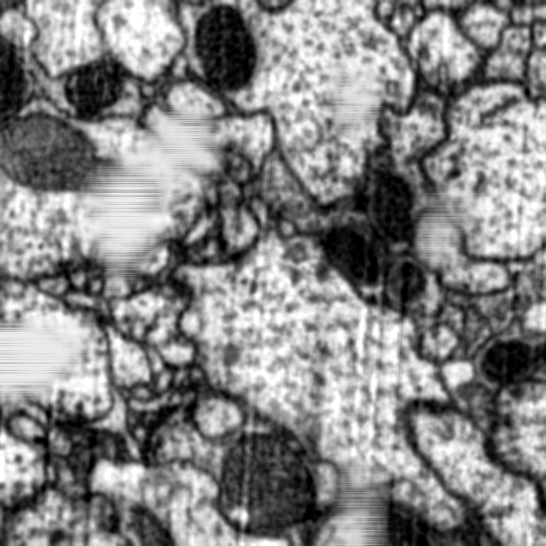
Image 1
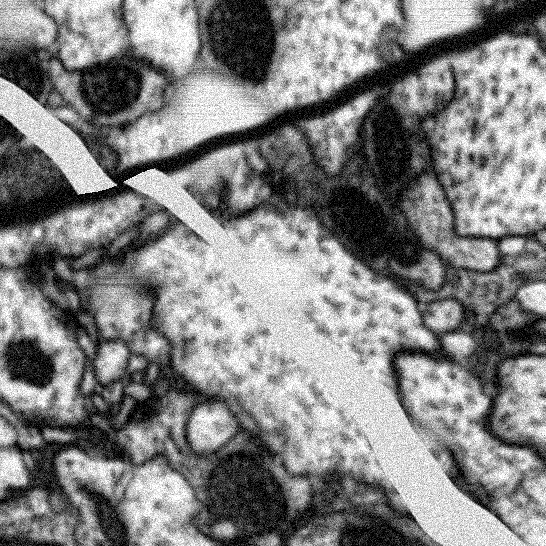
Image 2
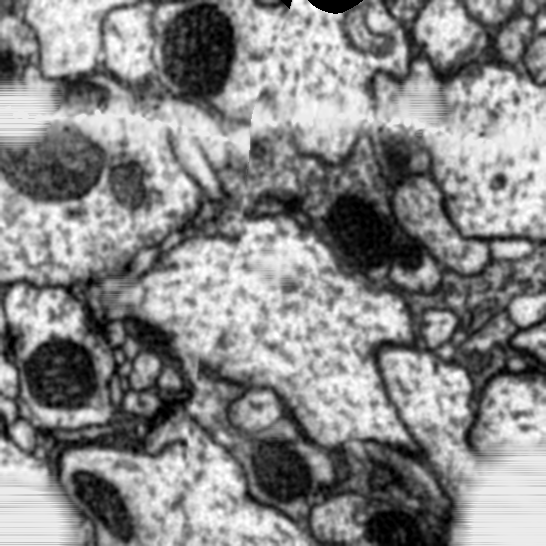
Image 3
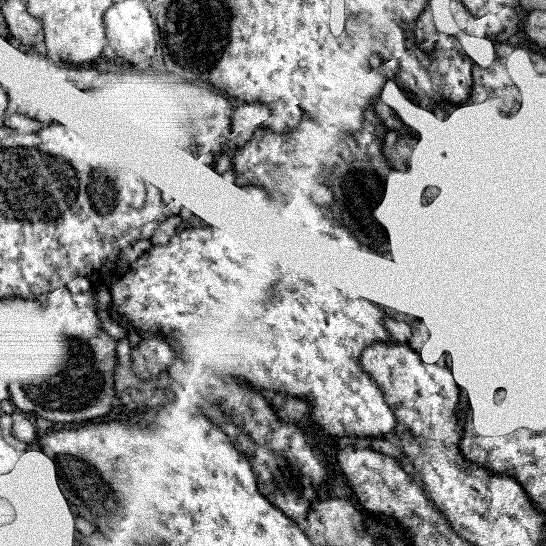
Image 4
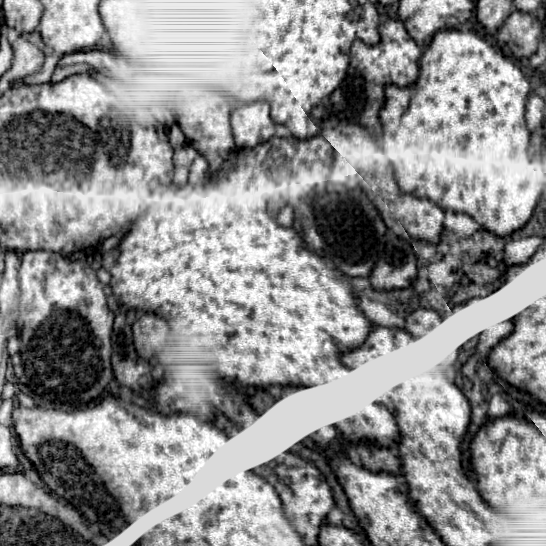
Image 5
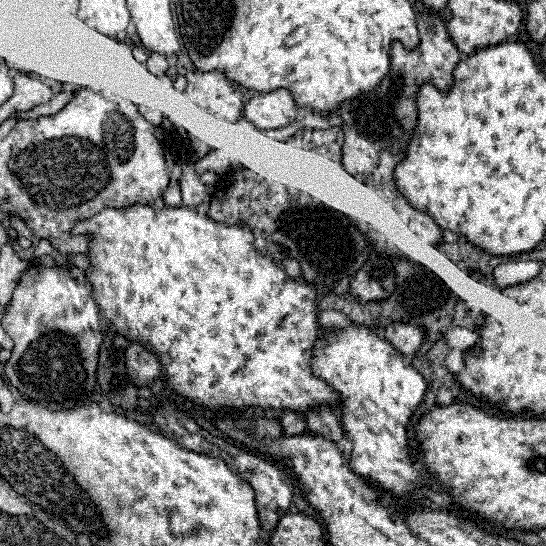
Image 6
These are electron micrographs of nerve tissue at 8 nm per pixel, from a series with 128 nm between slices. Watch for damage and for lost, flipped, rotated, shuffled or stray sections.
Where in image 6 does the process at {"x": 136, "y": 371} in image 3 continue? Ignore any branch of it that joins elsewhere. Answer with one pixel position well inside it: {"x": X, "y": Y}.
{"x": 142, "y": 366}

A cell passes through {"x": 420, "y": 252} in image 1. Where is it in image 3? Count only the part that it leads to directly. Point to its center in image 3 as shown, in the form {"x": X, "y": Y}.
{"x": 418, "y": 205}

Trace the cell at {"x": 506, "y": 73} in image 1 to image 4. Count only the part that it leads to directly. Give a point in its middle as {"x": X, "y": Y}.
{"x": 540, "y": 27}

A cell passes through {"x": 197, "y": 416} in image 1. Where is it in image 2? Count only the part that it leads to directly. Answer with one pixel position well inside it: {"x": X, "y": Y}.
{"x": 209, "y": 426}

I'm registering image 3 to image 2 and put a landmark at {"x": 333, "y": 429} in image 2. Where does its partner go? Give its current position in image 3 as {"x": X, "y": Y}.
{"x": 361, "y": 412}

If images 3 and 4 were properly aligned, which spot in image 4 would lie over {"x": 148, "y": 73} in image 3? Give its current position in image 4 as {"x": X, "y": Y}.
{"x": 150, "y": 60}

